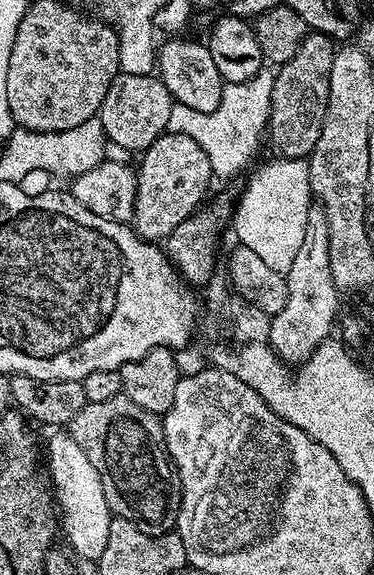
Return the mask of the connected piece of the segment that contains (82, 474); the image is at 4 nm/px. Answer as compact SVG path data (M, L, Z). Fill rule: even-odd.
M55 433L47 443L47 467L61 531L67 534L66 542L79 557L98 557L105 553L109 541L109 525L112 513L105 501L105 489L101 485L101 473L93 469L93 461L85 457L85 449L73 441L70 433ZM51 470L51 475L50 471Z

